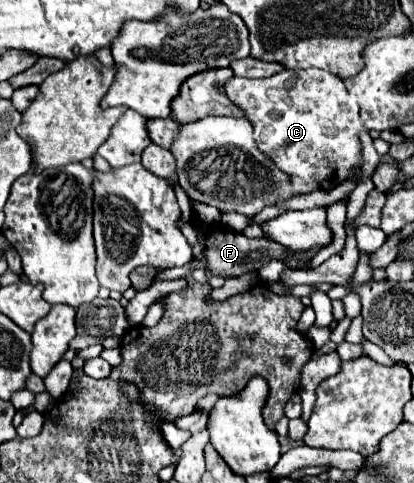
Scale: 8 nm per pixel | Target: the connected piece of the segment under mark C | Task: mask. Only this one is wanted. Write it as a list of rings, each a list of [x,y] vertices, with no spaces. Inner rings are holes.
[[[319,68],[311,70],[281,70],[269,78],[231,78],[225,84],[225,96],[231,104],[243,110],[243,116],[253,124],[253,140],[257,142],[259,150],[275,162],[291,180],[291,186],[299,194],[309,194],[313,190],[333,190],[341,182],[345,182],[355,168],[363,166],[361,156],[361,140],[359,134],[363,130],[370,131],[363,126],[361,108],[355,96],[343,88],[341,78],[323,72]]]

